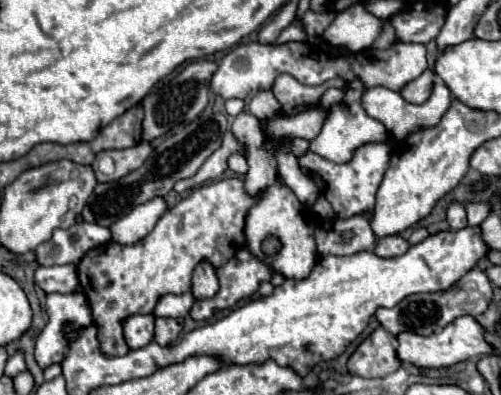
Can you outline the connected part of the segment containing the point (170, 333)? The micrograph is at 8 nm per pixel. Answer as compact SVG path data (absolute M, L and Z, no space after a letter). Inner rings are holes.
M158 318L156 320L156 342L160 346L168 346L170 342L174 342L182 330L184 320L182 318Z

